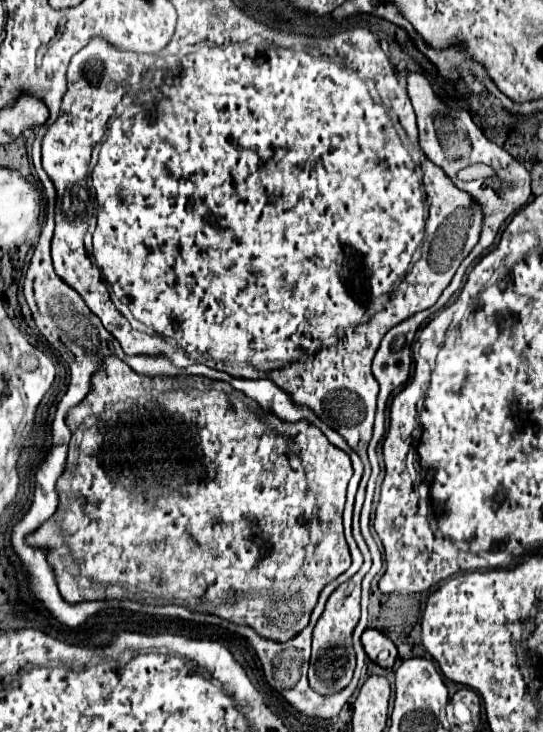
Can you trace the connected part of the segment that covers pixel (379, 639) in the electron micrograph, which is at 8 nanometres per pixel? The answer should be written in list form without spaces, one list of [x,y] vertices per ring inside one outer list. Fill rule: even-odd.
[[[366,629],[362,635],[362,645],[366,655],[384,669],[390,669],[398,657],[396,645],[378,629]]]

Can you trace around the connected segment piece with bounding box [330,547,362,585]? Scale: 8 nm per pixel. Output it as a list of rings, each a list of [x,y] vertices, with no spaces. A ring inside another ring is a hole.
[[[350,547],[350,553],[352,553],[352,565],[350,565],[350,569],[346,571],[346,573],[342,573],[338,579],[334,579],[330,585],[340,585],[342,581],[346,581],[346,579],[350,579],[360,567],[362,567],[362,553],[360,553],[360,549],[358,547]]]

